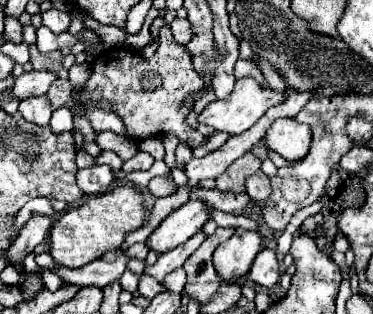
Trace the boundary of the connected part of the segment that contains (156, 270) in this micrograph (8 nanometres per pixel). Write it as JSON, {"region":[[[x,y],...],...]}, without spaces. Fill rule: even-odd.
{"region":[[[198,231],[198,233],[196,233],[192,239],[188,239],[186,243],[178,245],[176,249],[170,249],[168,253],[162,253],[154,265],[148,265],[148,267],[144,269],[144,273],[150,275],[150,277],[154,277],[158,283],[164,283],[164,277],[166,277],[168,273],[172,273],[174,269],[182,267],[184,261],[202,245],[204,239],[206,239],[206,235],[204,235],[202,231]]]}

